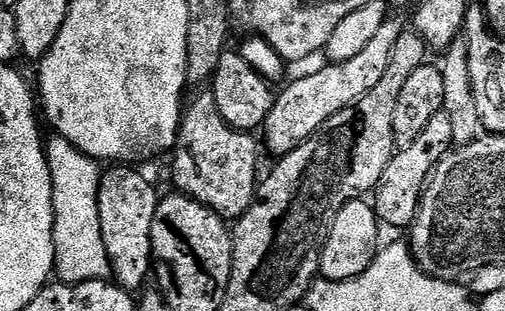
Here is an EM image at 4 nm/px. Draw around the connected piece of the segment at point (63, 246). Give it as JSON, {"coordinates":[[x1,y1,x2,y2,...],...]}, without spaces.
{"coordinates":[[60,135,48,138,45,154,53,180,53,210,55,211,55,277,60,284,78,285,84,281,103,281,113,268,103,243,99,217,102,166,96,157,89,157,71,139]]}

